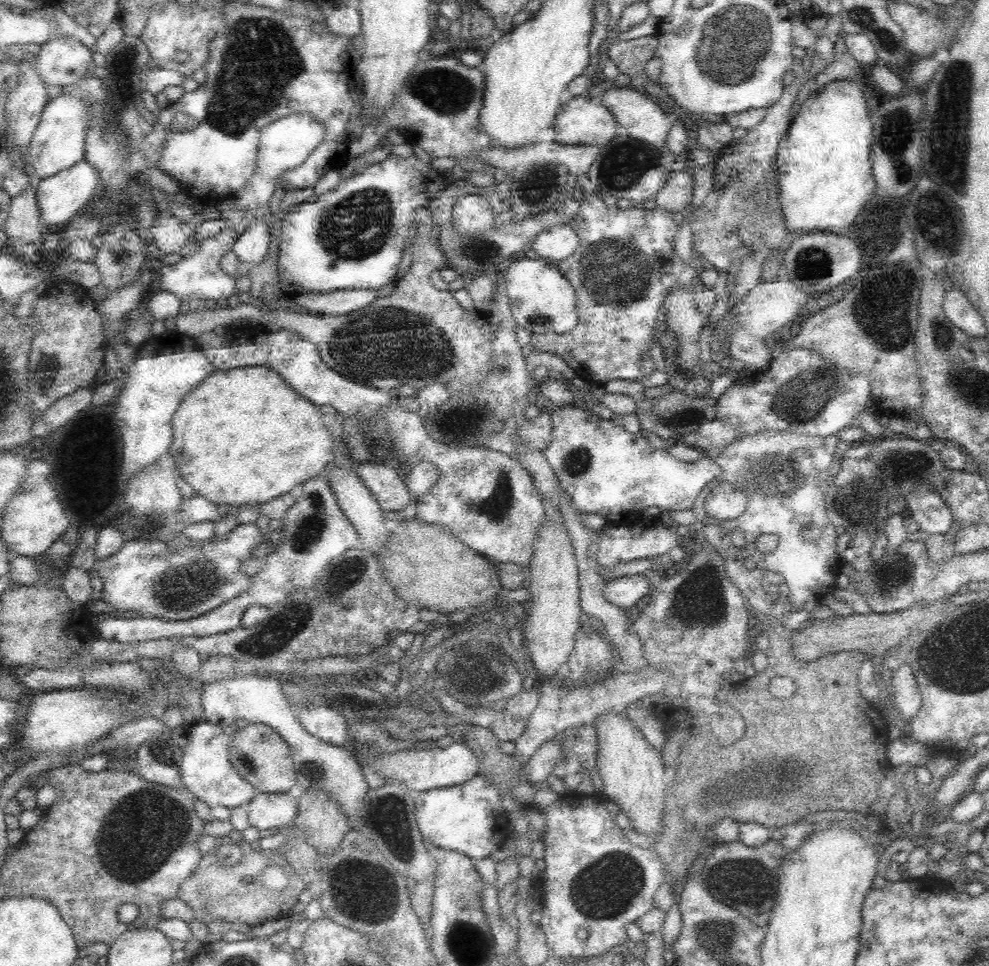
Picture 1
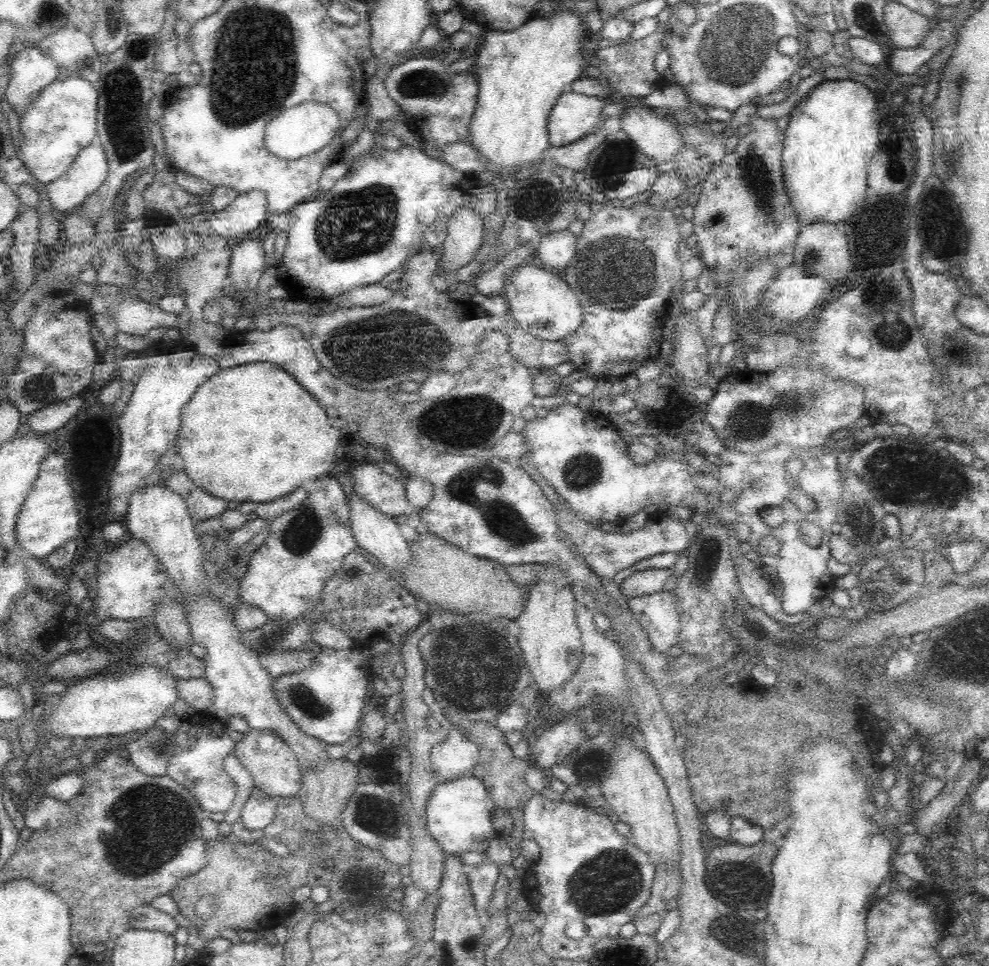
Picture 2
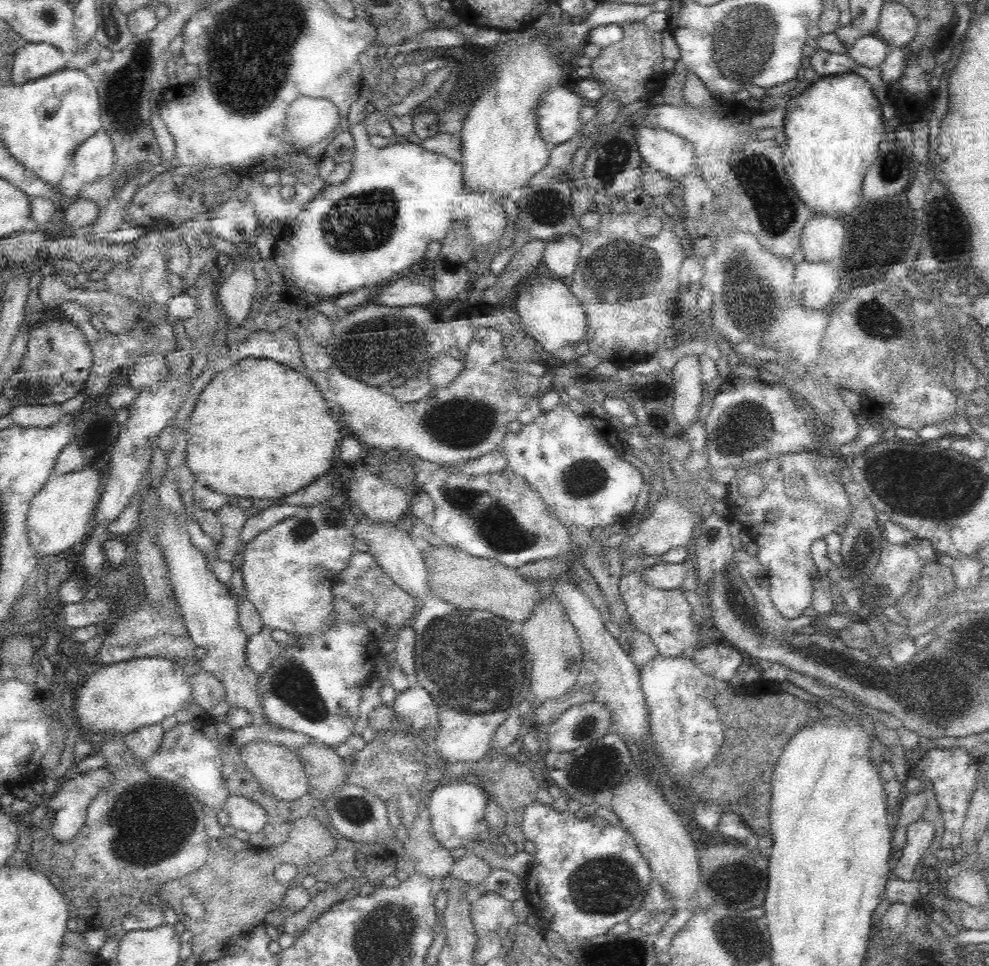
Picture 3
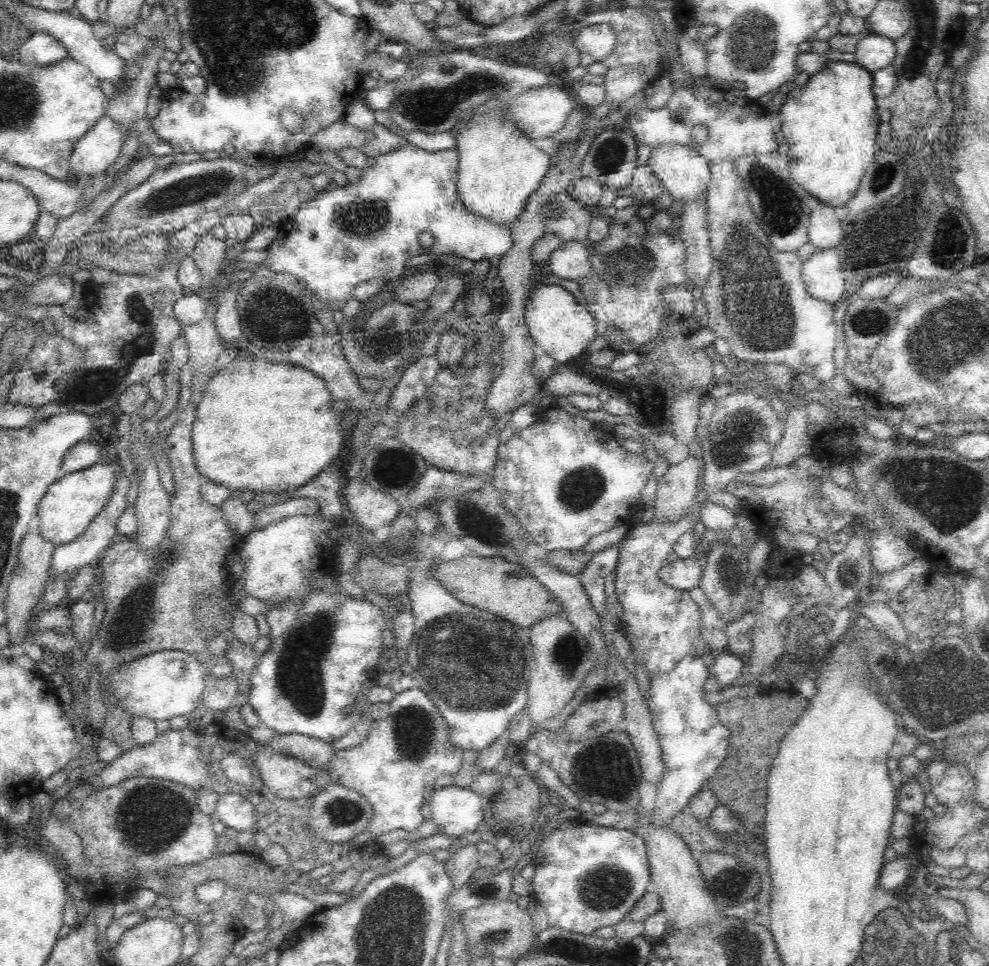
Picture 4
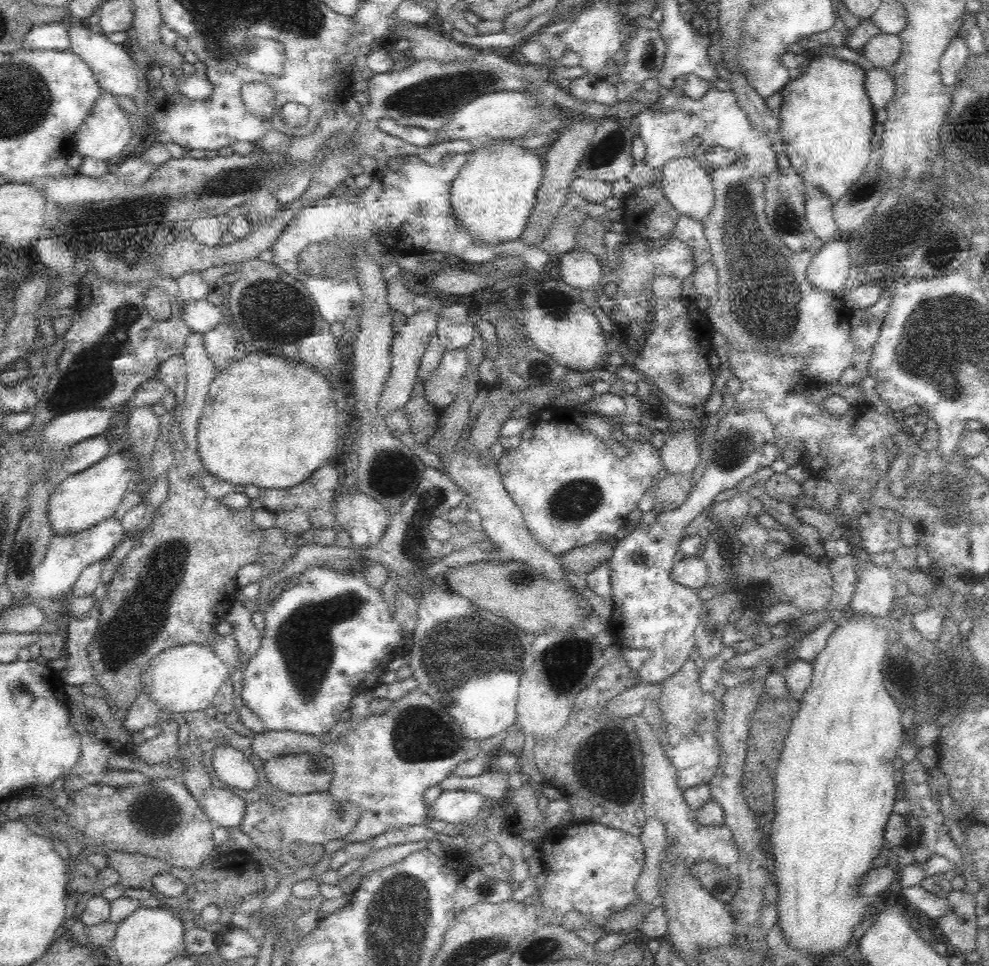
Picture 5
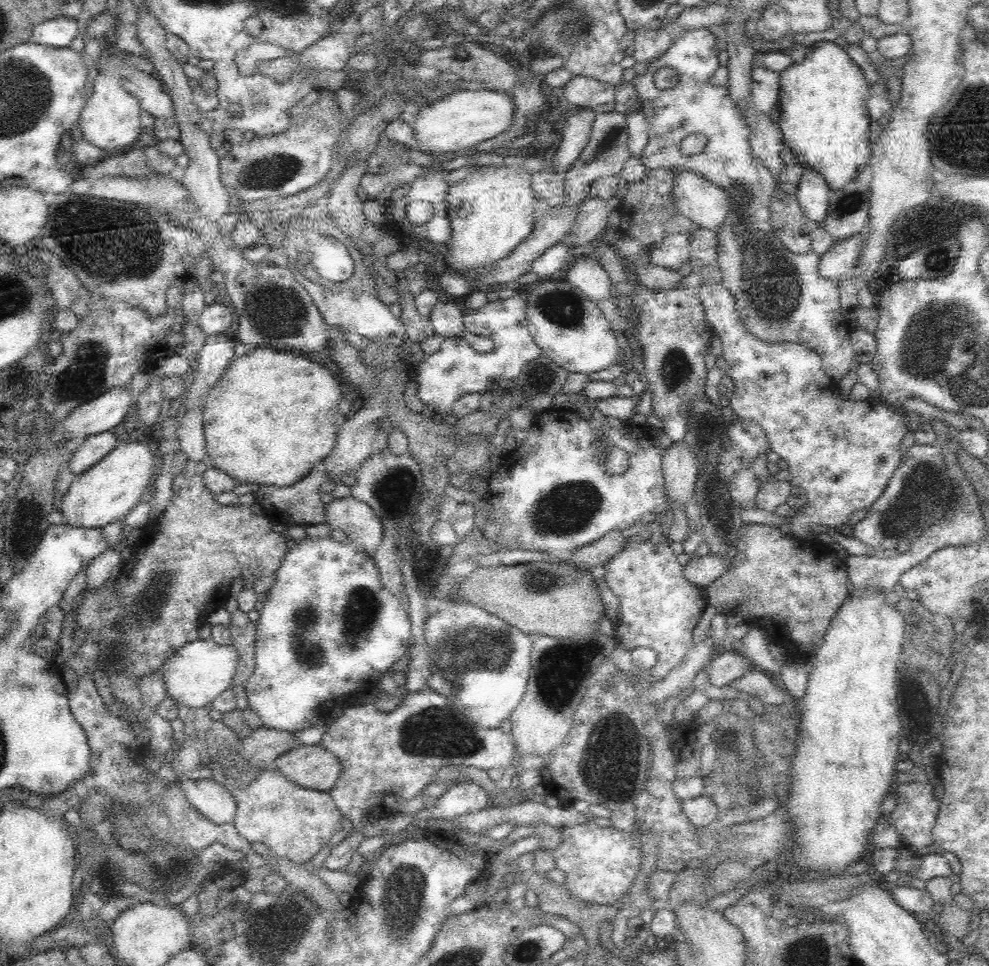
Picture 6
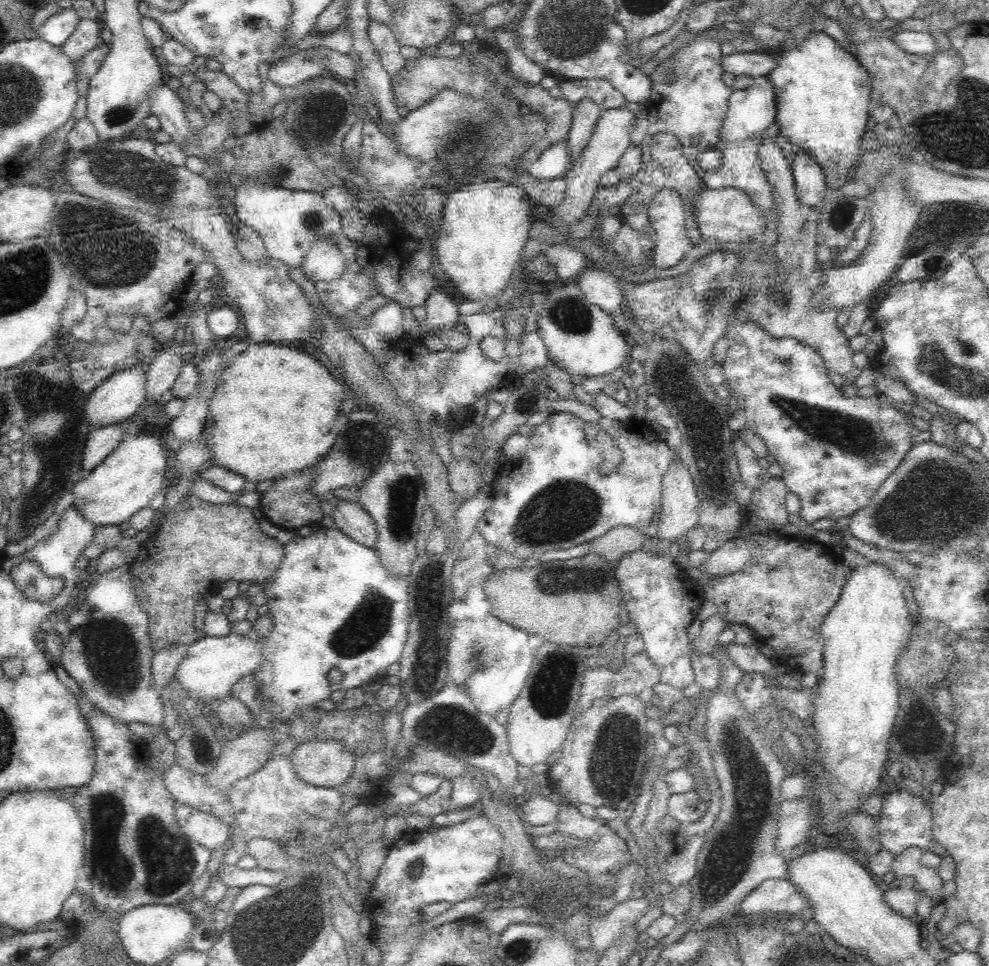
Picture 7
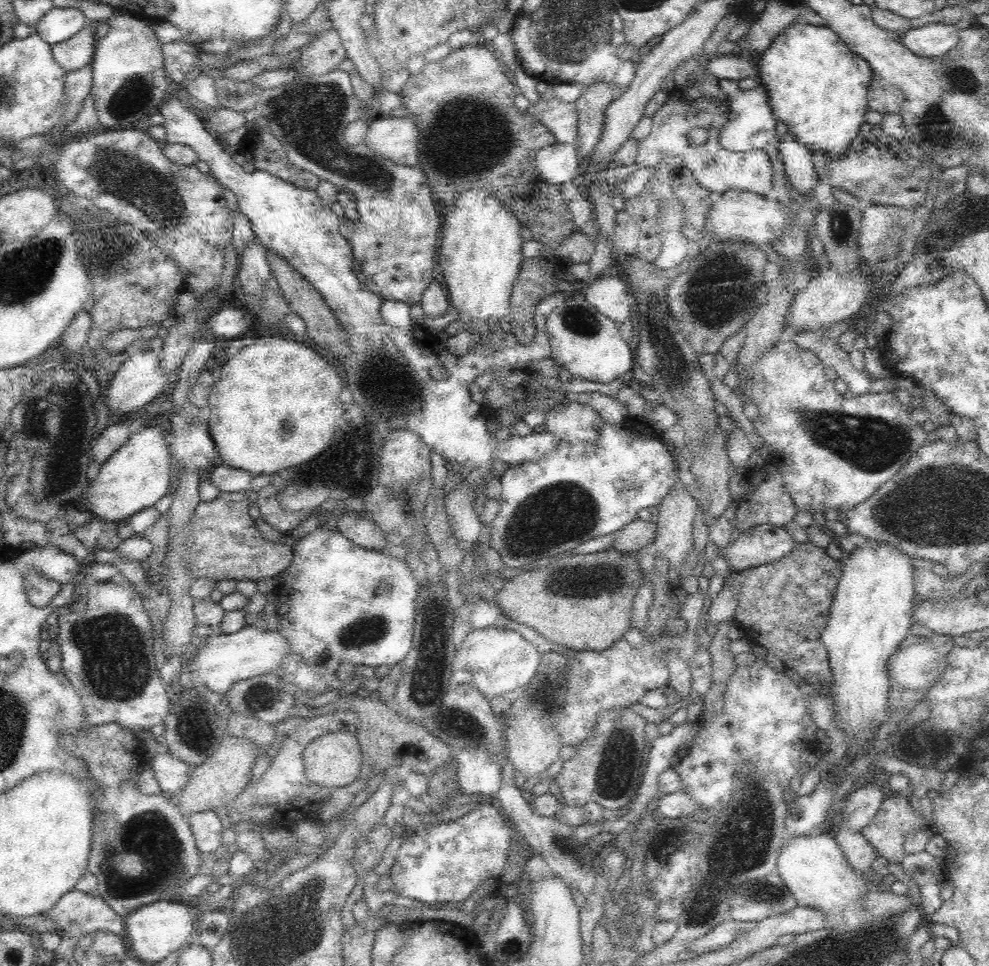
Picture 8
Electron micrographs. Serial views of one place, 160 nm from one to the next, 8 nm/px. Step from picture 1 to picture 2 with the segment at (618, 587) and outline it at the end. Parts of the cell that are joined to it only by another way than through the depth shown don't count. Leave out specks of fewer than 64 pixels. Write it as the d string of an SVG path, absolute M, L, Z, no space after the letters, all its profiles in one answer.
M664 568L634 571L620 584L621 593L628 598L648 597L661 592L671 574L672 570Z

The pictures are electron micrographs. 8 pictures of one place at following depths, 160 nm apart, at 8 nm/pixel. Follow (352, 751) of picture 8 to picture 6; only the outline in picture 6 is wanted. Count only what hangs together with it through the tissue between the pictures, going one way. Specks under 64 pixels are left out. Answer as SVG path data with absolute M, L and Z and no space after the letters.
M316 744L287 750L275 758L274 768L295 785L328 792L334 788L342 765L334 753Z

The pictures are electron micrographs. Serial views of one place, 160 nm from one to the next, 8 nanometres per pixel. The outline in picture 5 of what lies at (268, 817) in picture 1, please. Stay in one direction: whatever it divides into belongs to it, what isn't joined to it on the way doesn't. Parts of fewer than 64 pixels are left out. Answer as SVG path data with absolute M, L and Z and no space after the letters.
M212 787L201 798L201 807L215 827L230 831L241 825L247 802L233 788Z

